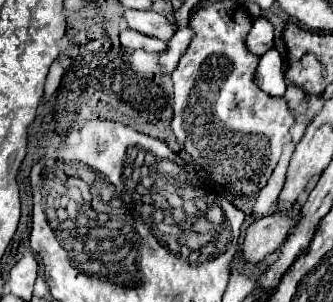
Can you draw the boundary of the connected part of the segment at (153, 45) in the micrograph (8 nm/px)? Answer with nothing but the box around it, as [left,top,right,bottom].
[119,29,167,53]

